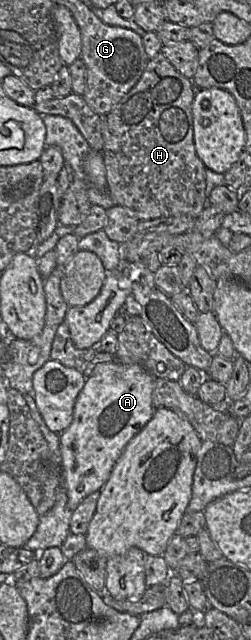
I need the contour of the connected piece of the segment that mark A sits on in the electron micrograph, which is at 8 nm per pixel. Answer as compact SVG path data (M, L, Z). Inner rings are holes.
M121 361L99 364L86 378L74 405L73 421L59 434L71 510L74 511L88 495L101 491L127 444L153 417L154 381L155 378L141 366Z

